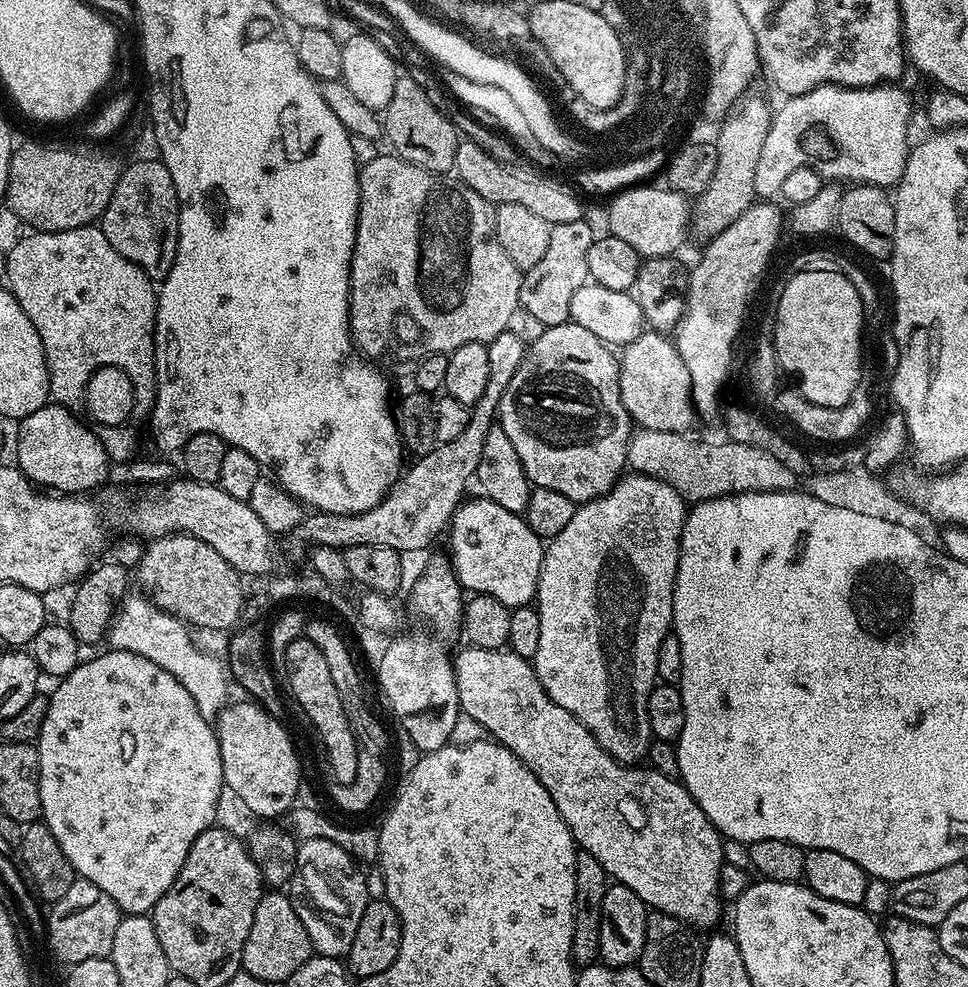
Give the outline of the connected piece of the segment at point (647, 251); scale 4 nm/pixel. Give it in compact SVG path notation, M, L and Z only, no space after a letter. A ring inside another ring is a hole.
M646 186L626 187L617 191L611 197L612 205L608 208L608 228L611 235L622 238L622 242L627 242L634 246L634 250L640 253L641 257L650 256L671 256L677 250L676 247L684 240L684 231L687 233L690 228L690 200L689 197L680 192L673 192L667 186L661 188L642 188Z

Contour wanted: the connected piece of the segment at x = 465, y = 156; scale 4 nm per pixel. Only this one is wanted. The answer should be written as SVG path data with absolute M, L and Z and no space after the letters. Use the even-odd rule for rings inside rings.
M461 139L454 172L460 175L457 176L459 183L474 190L474 194L482 194L482 198L486 198L486 202L493 206L515 202L517 206L526 206L526 210L538 214L538 218L546 218L546 222L551 225L585 219L586 204L579 200L581 197L571 183L563 184L547 171L527 167L523 168L520 162L498 162L498 158L490 158L490 154L486 154L486 150L482 150L482 146L473 140Z

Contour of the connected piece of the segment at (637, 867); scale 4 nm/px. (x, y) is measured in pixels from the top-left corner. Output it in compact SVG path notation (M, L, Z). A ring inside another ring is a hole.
M464 646L460 653L455 653L452 669L456 675L456 689L460 699L461 713L474 718L474 722L482 725L485 733L491 739L495 740L497 744L510 749L533 772L538 778L538 782L542 782L542 786L546 786L546 790L554 798L554 806L558 806L558 814L562 814L562 818L566 822L568 829L572 831L572 836L575 838L577 845L583 851L590 853L604 867L605 872L608 873L615 883L625 884L627 888L634 890L634 894L638 894L638 898L642 898L642 902L648 905L649 909L677 916L678 919L684 921L689 926L695 926L697 929L712 928L719 922L722 897L720 887L718 886L718 878L720 877L720 868L725 864L724 840L719 830L710 822L710 818L706 818L706 814L702 814L698 802L694 802L694 798L684 789L684 785L680 783L679 779L658 774L648 766L625 766L620 761L614 759L596 741L592 731L581 720L577 720L574 714L570 714L570 710L562 710L562 706L558 706L545 694L542 682L538 682L536 677L535 667L516 652L499 648Z

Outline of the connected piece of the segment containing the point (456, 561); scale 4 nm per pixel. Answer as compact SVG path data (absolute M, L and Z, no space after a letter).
M487 498L465 499L452 515L452 568L461 588L472 594L498 598L508 608L523 608L536 598L545 541L530 530L523 515L502 510Z

